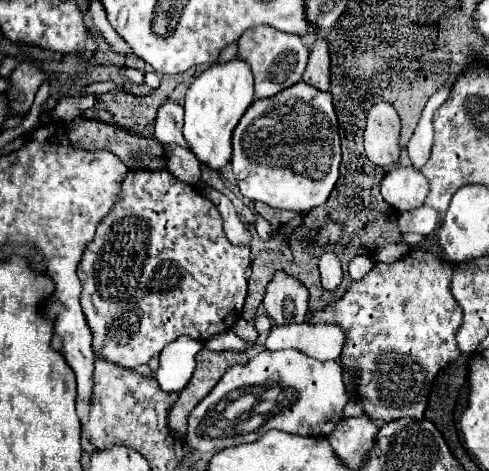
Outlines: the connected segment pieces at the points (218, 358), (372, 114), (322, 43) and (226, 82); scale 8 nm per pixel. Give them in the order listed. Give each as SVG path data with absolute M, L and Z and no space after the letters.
M202 348L196 356L196 370L190 378L190 384L180 392L178 402L170 410L170 428L180 438L186 432L186 422L192 412L192 408L206 396L210 390L218 384L218 380L224 376L224 372L234 364L246 364L248 356L246 352L210 352L208 348Z
M378 102L368 112L366 156L376 166L390 166L400 158L400 120L392 104Z
M316 38L304 72L304 82L312 84L318 90L330 88L330 50L326 38Z
M236 56L236 60L230 60L228 64L216 62L194 78L184 98L184 110L186 110L184 138L202 164L214 170L222 170L222 166L232 156L232 144L230 144L232 130L236 128L238 120L252 102L254 102L254 78L248 62L242 60L240 56Z

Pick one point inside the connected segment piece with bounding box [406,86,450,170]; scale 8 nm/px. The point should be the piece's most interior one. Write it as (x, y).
(419, 146)

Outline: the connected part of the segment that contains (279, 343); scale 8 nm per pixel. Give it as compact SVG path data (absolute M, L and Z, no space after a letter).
M282 324L282 328L274 326L270 330L266 338L266 348L296 348L318 360L338 360L344 338L344 330L334 324Z

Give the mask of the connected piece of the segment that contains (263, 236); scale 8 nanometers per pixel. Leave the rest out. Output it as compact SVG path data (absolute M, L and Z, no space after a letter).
M256 214L255 229L260 239L263 241L269 240L273 235L271 224L258 214Z

